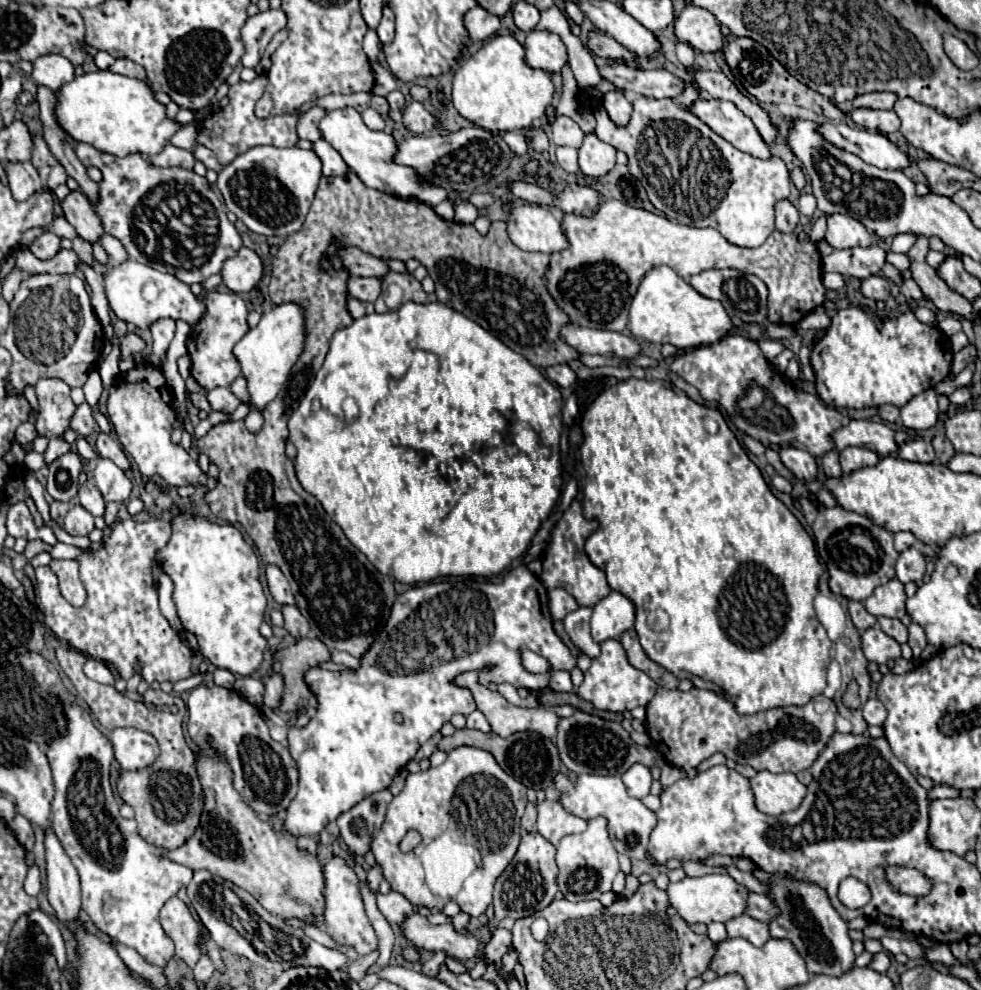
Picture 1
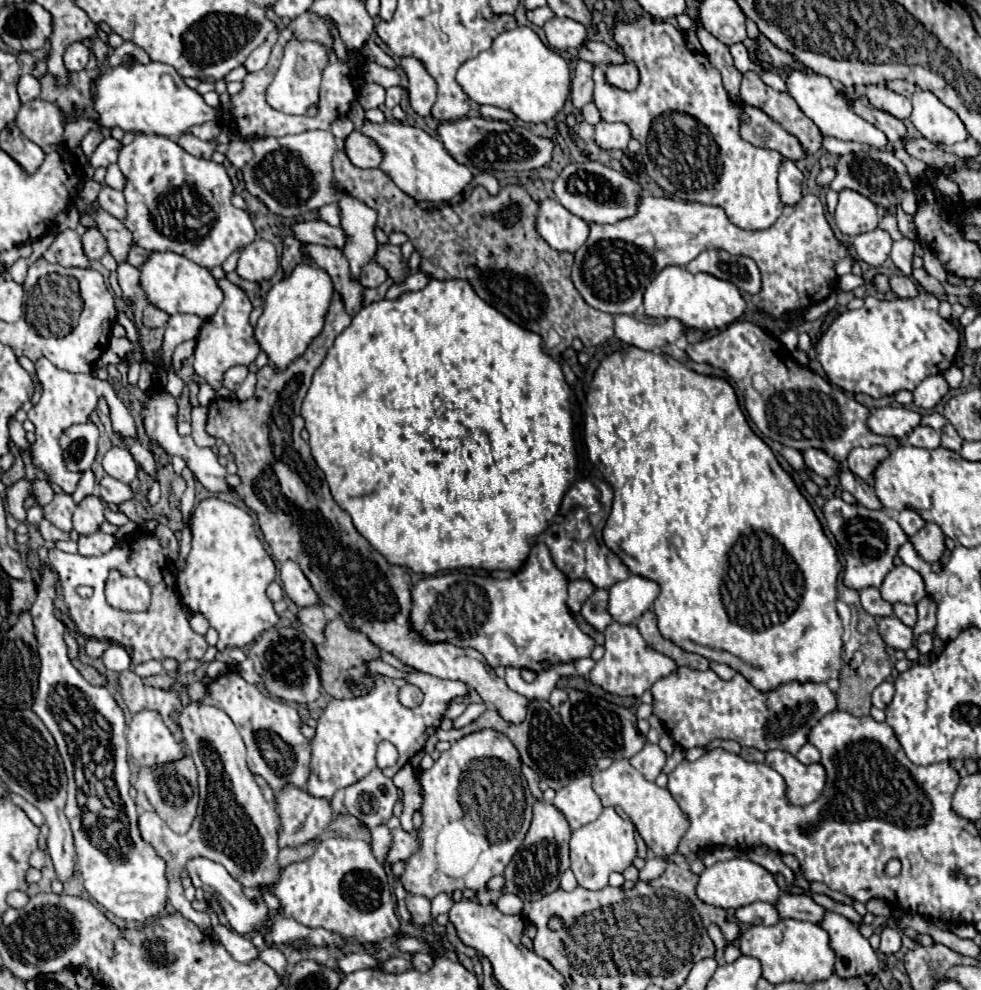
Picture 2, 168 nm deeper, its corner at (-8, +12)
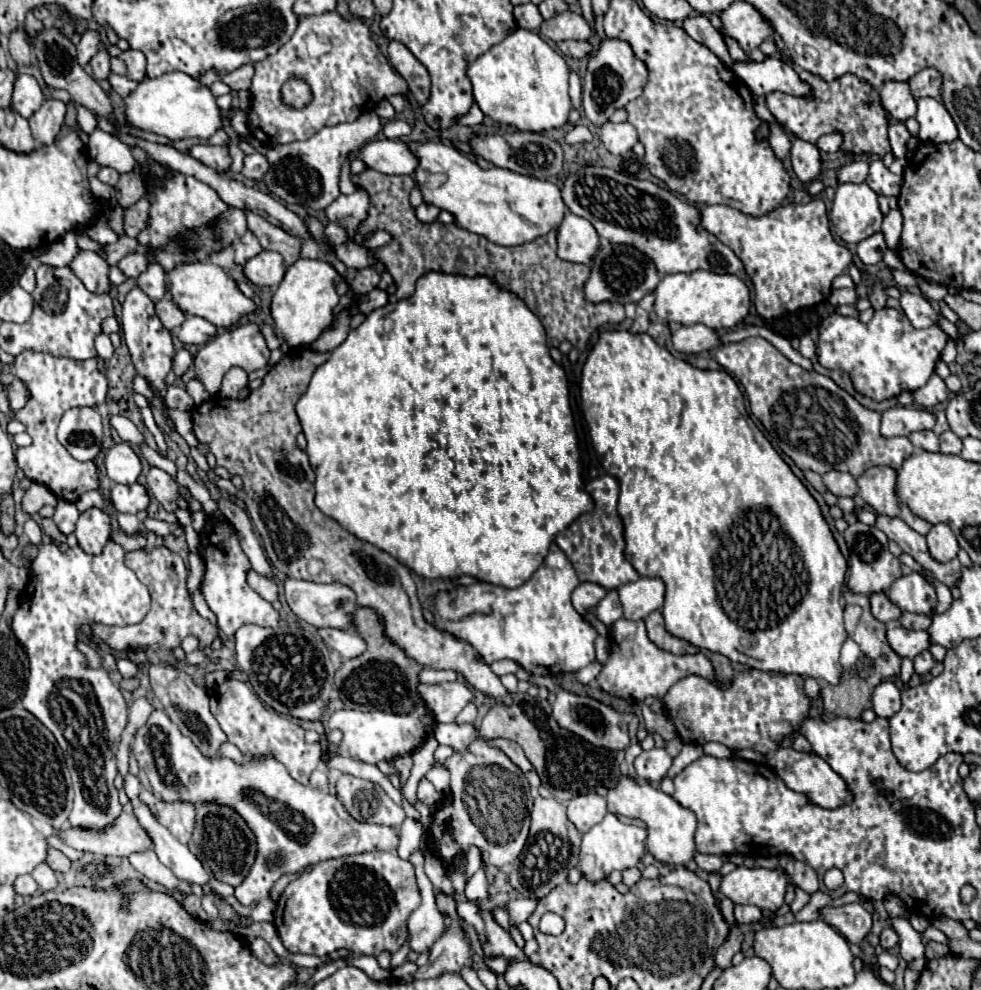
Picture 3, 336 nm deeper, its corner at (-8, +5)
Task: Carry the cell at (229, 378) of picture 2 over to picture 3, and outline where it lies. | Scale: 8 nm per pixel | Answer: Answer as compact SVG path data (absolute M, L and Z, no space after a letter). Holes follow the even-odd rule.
M231 367L225 377L223 377L223 387L221 387L221 397L225 399L237 399L239 393L247 387L249 379L247 379L247 371L243 371L241 367Z

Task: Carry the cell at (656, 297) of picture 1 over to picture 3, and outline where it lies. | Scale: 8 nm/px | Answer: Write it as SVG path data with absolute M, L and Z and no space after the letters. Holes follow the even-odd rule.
M709 271L665 275L655 289L655 313L667 323L695 325L703 323L711 329L731 329L749 313L749 289L737 275L717 275Z

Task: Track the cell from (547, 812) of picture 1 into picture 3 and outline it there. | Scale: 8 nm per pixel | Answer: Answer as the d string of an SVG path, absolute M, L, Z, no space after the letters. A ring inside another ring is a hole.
M595 793L577 795L567 801L567 817L577 827L579 833L587 833L593 825L597 825L607 813L607 803L603 797Z

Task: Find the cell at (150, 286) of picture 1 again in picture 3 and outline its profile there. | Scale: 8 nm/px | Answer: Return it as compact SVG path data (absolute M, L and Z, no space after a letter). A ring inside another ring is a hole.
M181 263L175 269L167 271L167 291L173 297L173 303L185 313L185 315L197 315L213 323L215 327L231 327L235 325L243 315L251 313L255 309L255 303L245 297L235 281L225 275L225 271L219 265L213 263Z

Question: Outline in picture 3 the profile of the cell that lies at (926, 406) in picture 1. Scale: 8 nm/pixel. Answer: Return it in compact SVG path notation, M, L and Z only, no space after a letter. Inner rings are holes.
M935 373L931 375L931 379L927 381L925 387L921 387L921 389L917 389L917 391L913 393L915 403L917 403L919 407L925 407L925 409L935 407L935 405L947 401L947 397L949 397L949 389L947 389L945 381L943 381L939 375L935 375Z

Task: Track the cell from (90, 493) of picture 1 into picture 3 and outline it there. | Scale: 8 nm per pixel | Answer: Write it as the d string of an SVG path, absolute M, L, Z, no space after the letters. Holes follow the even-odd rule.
M139 483L115 485L111 489L109 499L115 505L115 509L121 513L137 513L141 509L147 509L147 503L149 503L149 495L145 487Z

